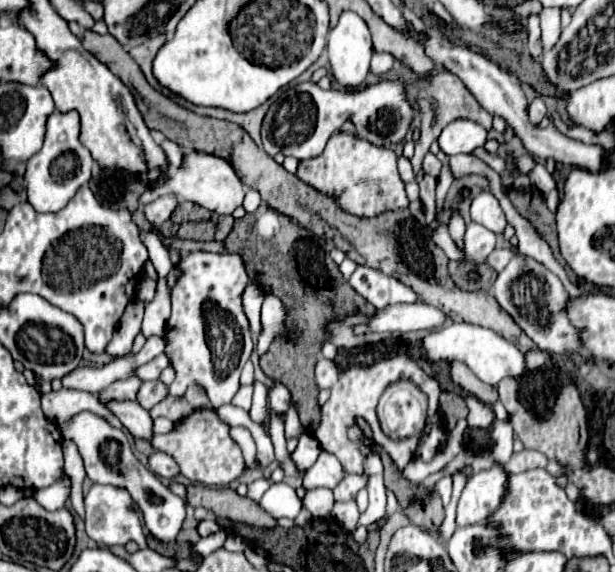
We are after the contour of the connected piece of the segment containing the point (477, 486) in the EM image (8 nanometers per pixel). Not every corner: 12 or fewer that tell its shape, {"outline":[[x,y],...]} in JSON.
{"outline":[[499,463],[475,473],[461,493],[457,525],[483,523],[507,495]]}

